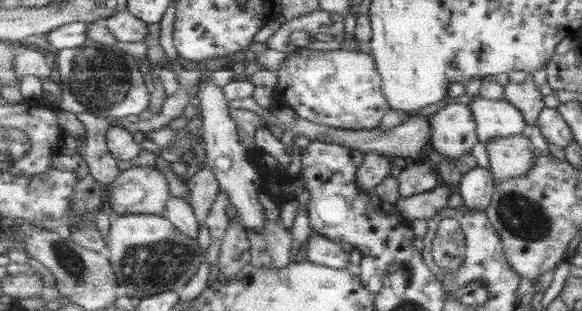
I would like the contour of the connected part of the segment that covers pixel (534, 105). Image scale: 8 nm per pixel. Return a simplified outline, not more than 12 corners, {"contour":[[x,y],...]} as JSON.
{"contour":[[533,75],[523,83],[509,81],[506,100],[535,125],[545,108]]}

